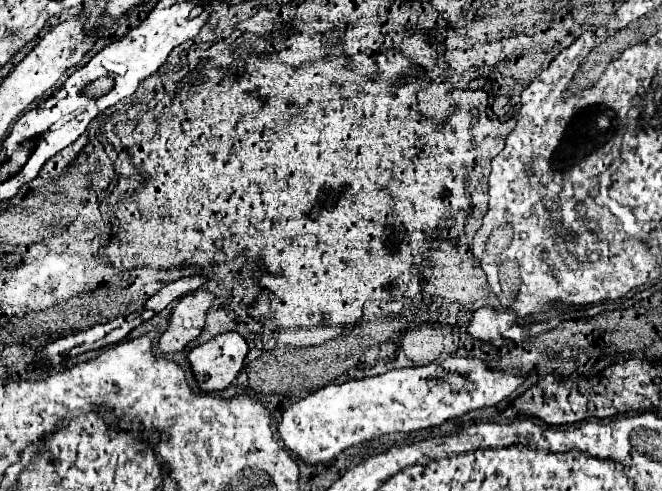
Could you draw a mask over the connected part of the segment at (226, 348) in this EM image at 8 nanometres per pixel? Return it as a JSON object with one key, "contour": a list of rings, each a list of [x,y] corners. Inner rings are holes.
{"contour":[[[226,332],[188,350],[186,358],[192,364],[198,388],[204,392],[218,392],[236,378],[246,352],[246,340],[238,332]]]}

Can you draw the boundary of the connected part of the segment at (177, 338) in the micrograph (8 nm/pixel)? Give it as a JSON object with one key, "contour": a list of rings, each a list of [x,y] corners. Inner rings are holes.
{"contour":[[[194,292],[180,298],[178,306],[168,316],[168,328],[158,340],[158,350],[162,354],[182,352],[190,340],[194,340],[204,326],[204,314],[212,304],[212,294]]]}

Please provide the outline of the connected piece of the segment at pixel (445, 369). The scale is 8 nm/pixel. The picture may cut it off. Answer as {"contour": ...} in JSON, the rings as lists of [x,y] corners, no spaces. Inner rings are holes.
{"contour":[[[448,358],[444,362],[432,362],[426,366],[408,366],[390,370],[386,374],[360,378],[360,380],[348,380],[342,384],[330,384],[324,386],[306,398],[296,400],[294,404],[282,406],[280,414],[282,420],[278,422],[276,430],[284,442],[284,446],[296,454],[306,464],[324,464],[336,458],[344,448],[362,444],[366,440],[390,434],[390,432],[412,432],[428,426],[440,426],[442,422],[462,416],[470,410],[494,406],[502,402],[522,380],[514,376],[506,376],[498,370],[490,370],[484,360],[480,358]],[[456,378],[464,378],[466,384],[460,388],[456,386]]]}

